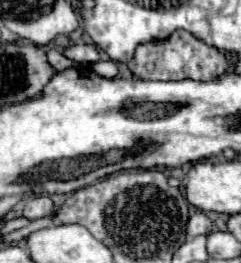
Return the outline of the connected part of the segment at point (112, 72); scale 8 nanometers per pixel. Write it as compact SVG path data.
M98 61L98 63L92 63L92 71L98 73L100 77L114 79L118 75L118 65L114 61Z

